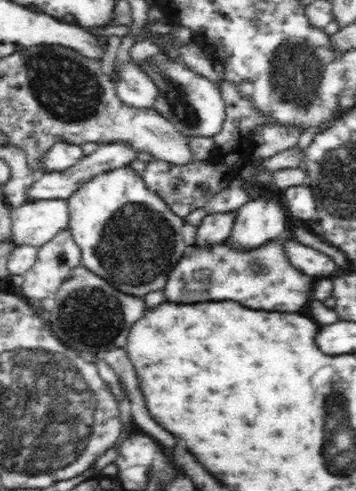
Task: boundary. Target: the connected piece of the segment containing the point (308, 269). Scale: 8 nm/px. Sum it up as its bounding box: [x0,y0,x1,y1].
[285,239,340,279]

